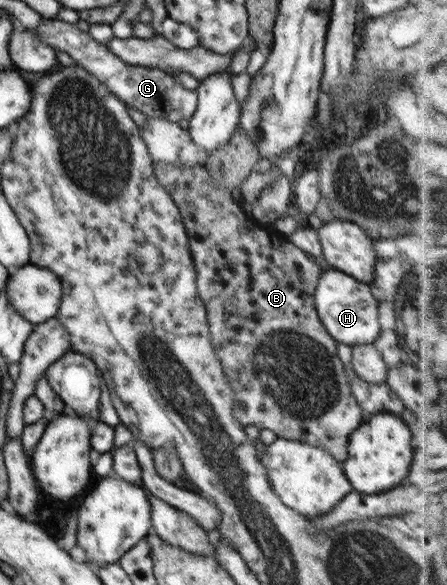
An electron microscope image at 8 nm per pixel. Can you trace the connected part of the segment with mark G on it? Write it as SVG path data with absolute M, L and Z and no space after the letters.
M58 18L43 20L36 28L30 29L31 34L52 48L58 47L74 59L77 65L83 67L91 75L94 75L101 83L104 83L111 93L114 93L125 105L132 105L135 109L147 114L149 118L162 117L172 122L179 123L180 119L189 119L198 106L196 90L189 90L179 85L173 75L157 67L134 66L125 63L118 55L115 55L106 45L95 41L89 32L81 31L76 24L70 24Z

